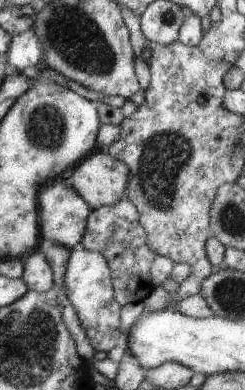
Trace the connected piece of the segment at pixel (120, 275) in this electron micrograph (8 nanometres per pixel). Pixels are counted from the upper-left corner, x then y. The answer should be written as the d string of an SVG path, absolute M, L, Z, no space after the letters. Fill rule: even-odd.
M121 197L112 205L92 209L88 214L82 248L102 254L112 272L114 299L123 306L129 302L141 302L147 298L156 285L153 284L149 269L156 253L150 249L148 236L140 221L140 214L130 198Z

